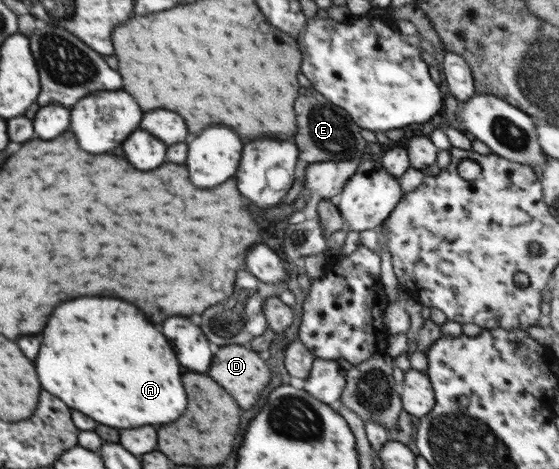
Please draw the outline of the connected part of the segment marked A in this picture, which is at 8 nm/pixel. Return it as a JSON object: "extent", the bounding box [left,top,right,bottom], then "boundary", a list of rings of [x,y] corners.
{"extent":[34,297,186,429],"boundary":[[[82,297],[58,305],[42,331],[42,345],[34,365],[42,389],[60,397],[68,407],[110,427],[134,429],[142,425],[170,423],[186,409],[186,391],[180,381],[182,369],[176,353],[166,337],[134,305],[120,299]]]}

